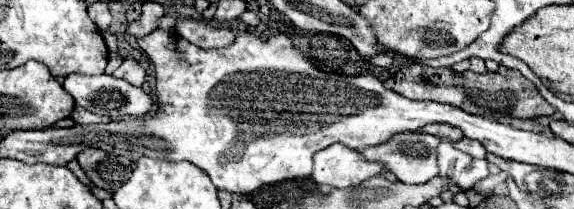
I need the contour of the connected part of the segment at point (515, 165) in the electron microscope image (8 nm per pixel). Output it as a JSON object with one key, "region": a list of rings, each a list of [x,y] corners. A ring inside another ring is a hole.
{"region":[[[488,154],[486,160],[492,162],[492,164],[496,164],[500,170],[508,172],[508,174],[514,178],[514,182],[518,184],[520,190],[526,190],[526,188],[524,188],[524,176],[530,174],[530,172],[534,172],[534,170],[538,170],[536,166],[530,166],[530,164],[524,164],[524,162],[514,162],[514,160],[510,162],[510,160],[504,160],[504,158],[494,156],[494,154]]]}

